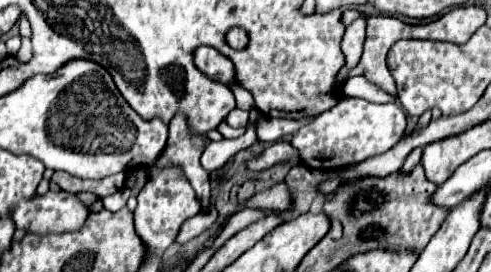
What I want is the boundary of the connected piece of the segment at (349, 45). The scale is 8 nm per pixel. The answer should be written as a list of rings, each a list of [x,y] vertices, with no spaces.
[[[359,18],[359,20],[355,20],[353,24],[347,26],[345,36],[343,36],[343,42],[341,42],[341,48],[343,48],[343,52],[345,52],[347,58],[345,58],[345,66],[337,74],[337,86],[343,86],[347,74],[359,62],[363,42],[365,42],[365,20]]]

